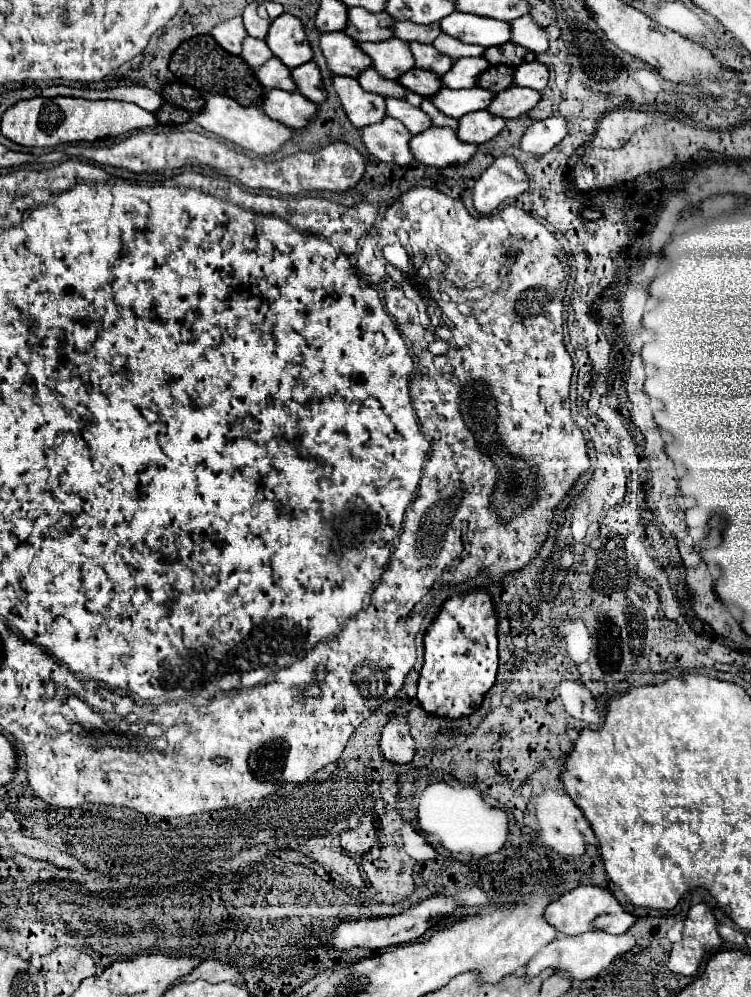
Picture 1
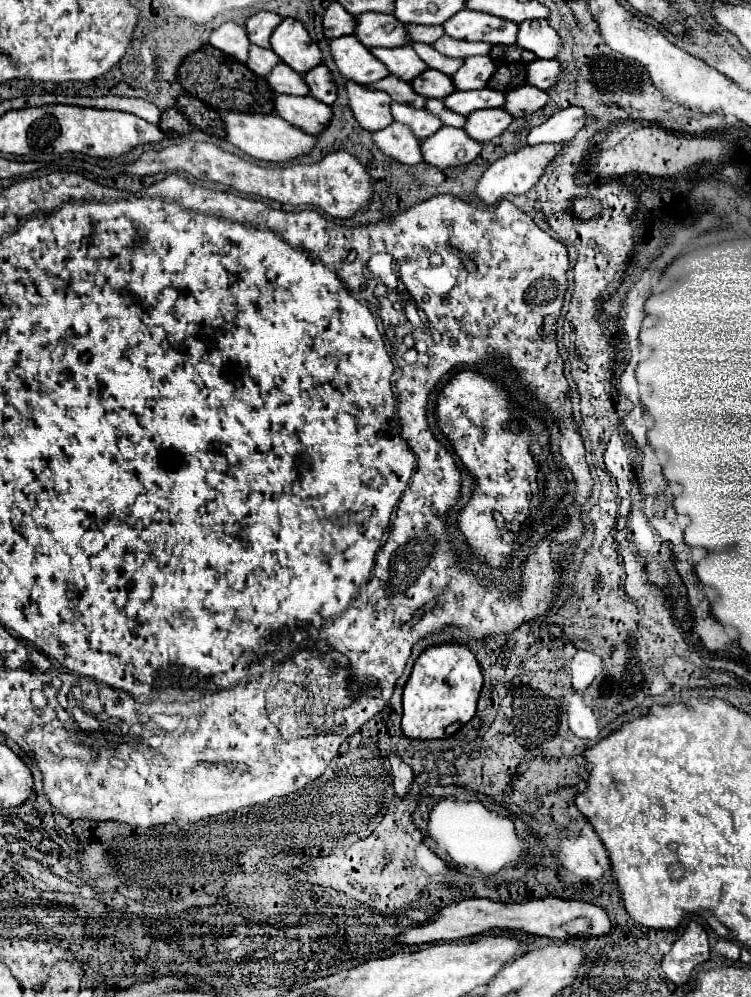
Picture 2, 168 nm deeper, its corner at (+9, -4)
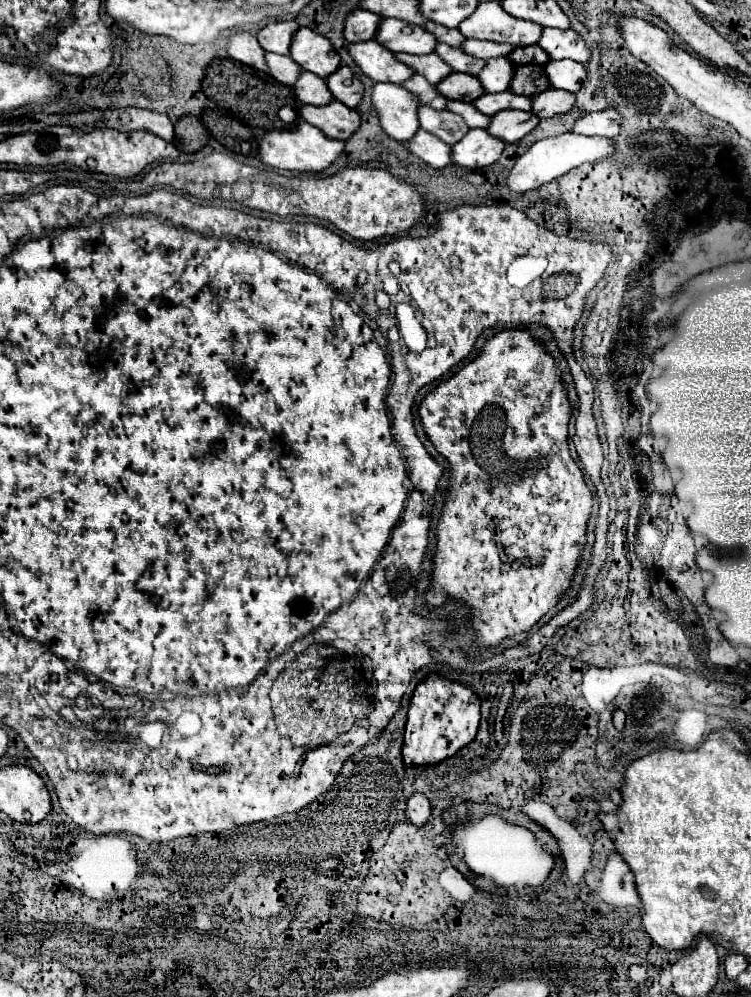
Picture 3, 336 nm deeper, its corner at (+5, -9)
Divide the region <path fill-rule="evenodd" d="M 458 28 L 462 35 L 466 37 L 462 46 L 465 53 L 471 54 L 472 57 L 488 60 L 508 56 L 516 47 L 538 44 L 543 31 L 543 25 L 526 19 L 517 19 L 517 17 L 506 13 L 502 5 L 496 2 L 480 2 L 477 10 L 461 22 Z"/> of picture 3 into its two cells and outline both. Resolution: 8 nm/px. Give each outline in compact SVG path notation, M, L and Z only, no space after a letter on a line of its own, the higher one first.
M480 2L477 10L461 22L458 28L466 39L507 43L516 47L538 44L543 31L543 25L517 19L496 2Z
M466 39L462 46L465 53L471 54L472 57L488 60L508 56L515 48L515 45L479 39Z

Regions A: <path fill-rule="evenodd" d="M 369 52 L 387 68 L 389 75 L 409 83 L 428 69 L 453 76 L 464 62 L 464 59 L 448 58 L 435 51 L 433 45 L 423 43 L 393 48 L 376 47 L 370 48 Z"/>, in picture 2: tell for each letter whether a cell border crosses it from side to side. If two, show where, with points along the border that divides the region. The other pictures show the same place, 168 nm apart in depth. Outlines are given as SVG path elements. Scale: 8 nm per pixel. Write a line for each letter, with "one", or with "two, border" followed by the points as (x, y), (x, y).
A: two, border (412, 45), (411, 47), (415, 54), (427, 69)

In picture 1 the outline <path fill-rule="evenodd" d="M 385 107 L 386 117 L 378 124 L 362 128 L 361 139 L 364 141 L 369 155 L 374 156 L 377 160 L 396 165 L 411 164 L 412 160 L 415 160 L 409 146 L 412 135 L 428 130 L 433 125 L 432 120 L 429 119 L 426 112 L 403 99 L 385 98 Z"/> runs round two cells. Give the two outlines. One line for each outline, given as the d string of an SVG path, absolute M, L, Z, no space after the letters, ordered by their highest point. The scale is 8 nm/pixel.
M385 98L387 116L397 118L413 135L420 134L432 127L432 120L419 107L398 98Z
M387 115L378 124L361 129L361 139L369 155L396 165L411 164L415 160L409 146L412 135L400 120Z

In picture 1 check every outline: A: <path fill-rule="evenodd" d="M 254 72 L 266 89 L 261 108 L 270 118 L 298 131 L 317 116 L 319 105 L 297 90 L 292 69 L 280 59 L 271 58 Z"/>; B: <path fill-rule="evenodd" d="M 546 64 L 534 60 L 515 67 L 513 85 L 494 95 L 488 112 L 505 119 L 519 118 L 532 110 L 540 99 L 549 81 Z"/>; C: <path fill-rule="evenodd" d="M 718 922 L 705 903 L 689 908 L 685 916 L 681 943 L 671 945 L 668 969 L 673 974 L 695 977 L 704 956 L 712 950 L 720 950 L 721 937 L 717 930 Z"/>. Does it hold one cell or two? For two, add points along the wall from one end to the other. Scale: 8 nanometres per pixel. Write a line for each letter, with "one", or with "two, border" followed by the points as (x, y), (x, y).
A: two, border (266, 90), (268, 88), (296, 90)
B: two, border (513, 85), (531, 87), (540, 91)
C: one

